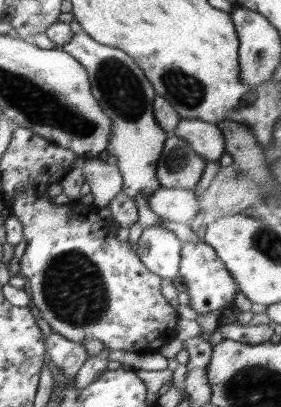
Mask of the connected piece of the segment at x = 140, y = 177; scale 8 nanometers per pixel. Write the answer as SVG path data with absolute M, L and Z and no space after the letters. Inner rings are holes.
M83 31L74 33L69 43L62 45L61 49L72 55L86 69L92 96L97 100L101 111L111 119L111 132L106 150L117 158L116 167L123 183L122 193L131 200L141 195L149 201L158 191L157 187L162 186L156 177L157 163L165 141L169 138L155 119L153 103L157 93L131 56L122 49L95 41Z

